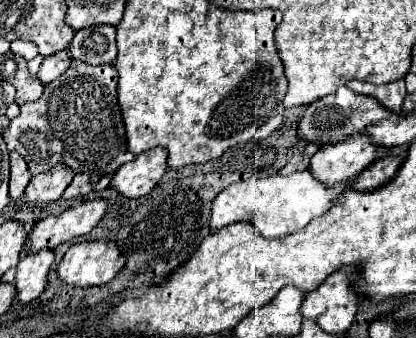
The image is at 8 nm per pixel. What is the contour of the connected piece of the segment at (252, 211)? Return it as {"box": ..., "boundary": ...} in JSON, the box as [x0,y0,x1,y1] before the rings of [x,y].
{"box":[210,171,350,239],"boundary":[[[310,171],[292,173],[288,177],[284,177],[280,173],[262,177],[262,179],[250,177],[246,181],[238,181],[234,185],[226,187],[224,191],[220,191],[216,195],[216,199],[212,201],[212,211],[210,211],[210,227],[212,227],[212,231],[216,231],[216,229],[222,229],[236,221],[252,221],[256,225],[258,233],[266,239],[296,233],[310,219],[328,211],[332,201],[336,201],[346,187],[350,187],[350,181],[328,189],[326,185],[316,181],[310,175]]]}

